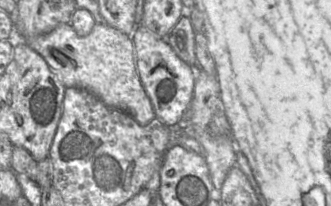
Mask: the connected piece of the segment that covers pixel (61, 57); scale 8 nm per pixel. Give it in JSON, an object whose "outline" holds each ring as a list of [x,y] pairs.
{"outline":[[[96,23],[87,36],[80,37],[70,24],[60,24],[47,34],[23,39],[44,58],[66,88],[87,90],[109,108],[125,111],[140,125],[154,119],[154,109],[137,72],[131,35],[107,24]]]}

